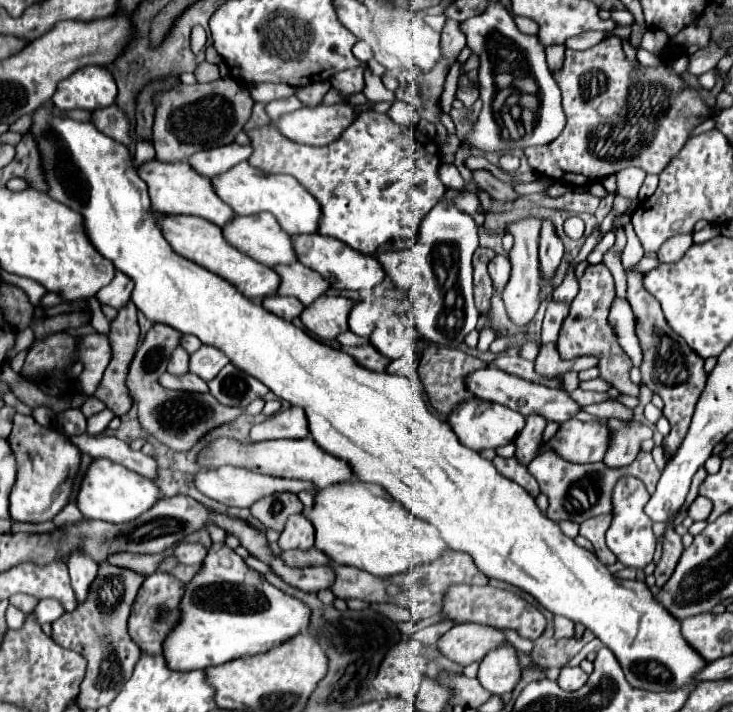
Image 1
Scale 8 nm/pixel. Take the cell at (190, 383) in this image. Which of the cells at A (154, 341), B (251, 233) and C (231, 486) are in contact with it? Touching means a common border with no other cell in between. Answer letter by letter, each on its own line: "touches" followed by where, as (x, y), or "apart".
A: touches (177, 389)
B: apart
C: apart

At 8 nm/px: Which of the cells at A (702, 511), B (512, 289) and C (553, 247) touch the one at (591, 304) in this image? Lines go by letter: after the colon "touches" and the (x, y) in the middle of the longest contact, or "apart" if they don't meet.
A: apart
B: apart
C: apart

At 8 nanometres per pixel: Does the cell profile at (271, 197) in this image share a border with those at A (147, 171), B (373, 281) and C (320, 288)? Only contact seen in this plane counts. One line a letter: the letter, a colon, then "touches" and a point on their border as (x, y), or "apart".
A: touches (221, 199)
B: touches (305, 233)
C: apart

